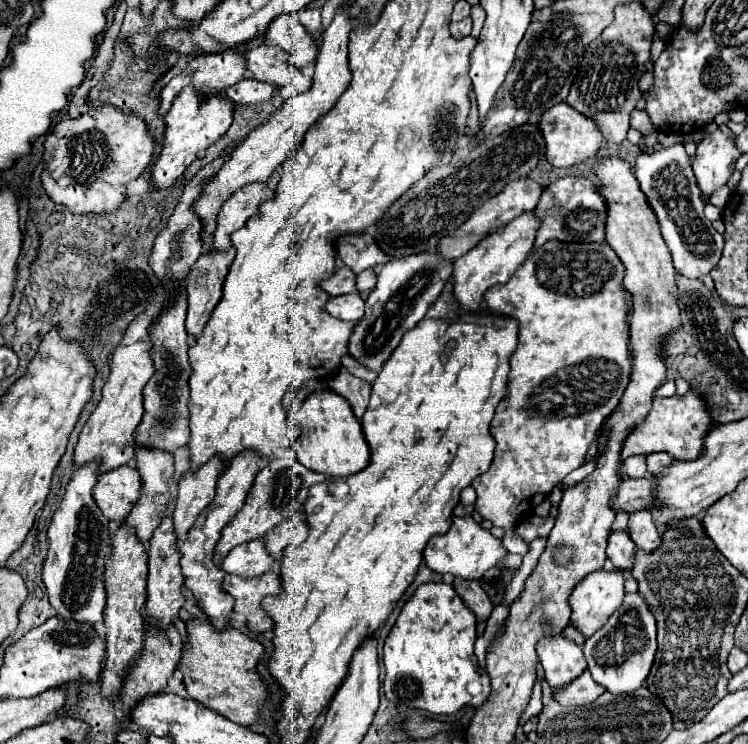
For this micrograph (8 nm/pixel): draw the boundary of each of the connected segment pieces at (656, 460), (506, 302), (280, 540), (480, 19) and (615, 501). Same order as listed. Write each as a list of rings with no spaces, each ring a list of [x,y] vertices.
[[[653,452],[653,454],[647,456],[647,470],[651,474],[655,474],[661,466],[667,466],[667,462],[671,462],[671,460],[673,458],[669,454],[665,454],[665,452]]]
[[[547,242],[517,268],[509,282],[485,292],[485,312],[519,322],[519,344],[511,354],[507,394],[495,408],[491,420],[491,436],[497,444],[495,458],[489,472],[473,480],[477,492],[475,510],[483,520],[503,528],[501,544],[507,552],[527,554],[529,544],[515,532],[519,520],[539,506],[557,482],[585,462],[585,452],[595,440],[599,424],[615,410],[629,384],[631,358],[627,348],[629,326],[623,276],[625,268],[609,244]]]
[[[297,512],[263,536],[265,550],[269,552],[271,558],[281,558],[285,546],[301,544],[305,540],[307,532],[309,532],[309,528],[305,526],[305,514]]]
[[[480,3],[471,7],[470,17],[473,21],[470,35],[479,36],[486,18],[485,11],[481,8]]]
[[[627,478],[621,480],[617,488],[617,496],[611,498],[609,506],[613,512],[637,512],[643,510],[645,502],[653,502],[653,478]]]

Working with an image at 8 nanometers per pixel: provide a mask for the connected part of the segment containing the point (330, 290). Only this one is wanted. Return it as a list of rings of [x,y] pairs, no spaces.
[[[347,266],[335,270],[331,278],[327,278],[327,280],[323,280],[319,284],[321,284],[321,290],[327,292],[329,296],[341,296],[341,294],[357,292],[357,288],[355,288],[355,274]]]

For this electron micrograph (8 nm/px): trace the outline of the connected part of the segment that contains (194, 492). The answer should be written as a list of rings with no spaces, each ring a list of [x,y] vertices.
[[[209,462],[209,466],[201,466],[201,470],[197,470],[197,474],[187,472],[181,478],[177,506],[173,512],[175,534],[177,534],[179,542],[185,540],[189,526],[193,526],[197,516],[213,500],[217,478],[221,476],[223,470],[225,470],[225,466],[217,466],[217,462]]]

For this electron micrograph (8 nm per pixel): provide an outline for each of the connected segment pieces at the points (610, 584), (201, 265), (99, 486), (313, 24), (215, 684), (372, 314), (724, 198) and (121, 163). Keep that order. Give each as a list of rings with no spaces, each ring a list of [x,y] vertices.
[[[597,570],[587,574],[569,596],[569,624],[575,626],[585,638],[591,638],[597,626],[609,618],[611,610],[621,606],[623,594],[623,574],[619,570]]]
[[[235,250],[205,252],[187,276],[187,332],[197,338],[211,318],[223,290],[227,268],[235,258]]]
[[[121,466],[99,474],[93,498],[107,520],[123,522],[135,506],[141,490],[141,478],[135,468]]]
[[[313,8],[313,10],[303,10],[301,14],[299,14],[299,22],[309,30],[309,32],[313,32],[313,30],[317,30],[317,26],[321,26],[321,10],[319,8]]]
[[[197,618],[185,620],[185,632],[181,662],[177,668],[183,672],[183,686],[187,694],[231,722],[241,726],[253,724],[259,718],[259,708],[269,698],[267,686],[257,674],[257,662],[263,656],[263,646],[235,628],[217,630],[211,622],[201,622]]]
[[[413,254],[401,260],[391,260],[381,266],[377,274],[377,286],[365,302],[365,316],[355,324],[349,340],[349,354],[357,358],[363,366],[371,370],[381,370],[391,352],[399,346],[405,332],[417,326],[417,322],[427,314],[429,306],[437,300],[445,282],[451,278],[453,260],[441,254]]]
[[[725,185],[718,190],[716,190],[708,199],[708,202],[718,207],[719,209],[725,208],[727,206],[727,202],[731,200],[731,190],[729,190],[728,186]]]
[[[115,106],[91,108],[77,120],[61,120],[45,140],[51,148],[41,186],[47,196],[73,214],[113,212],[127,198],[127,184],[151,164],[153,138],[141,118],[125,116]]]

